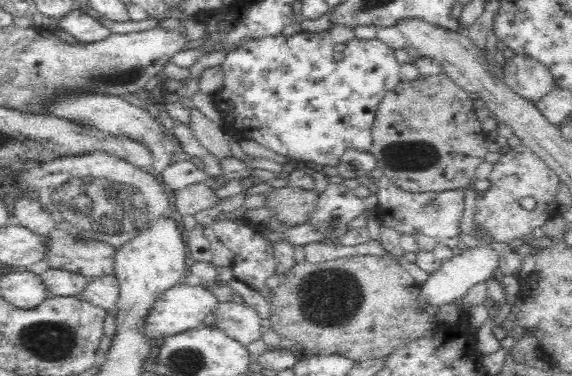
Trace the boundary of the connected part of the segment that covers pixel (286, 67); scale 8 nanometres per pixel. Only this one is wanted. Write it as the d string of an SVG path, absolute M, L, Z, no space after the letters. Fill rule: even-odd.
M329 30L320 33L300 31L292 36L284 36L280 33L275 36L246 40L237 48L229 51L220 65L224 73L222 87L212 95L215 98L216 107L218 107L218 113L220 113L223 127L226 130L234 132L237 141L255 141L260 145L264 145L264 147L270 151L286 156L287 159L298 160L298 162L310 161L322 166L336 166L342 161L341 157L347 150L354 149L370 152L373 144L371 130L376 117L376 111L378 111L378 105L380 105L386 93L388 93L390 89L394 89L397 83L401 82L399 72L401 65L398 64L396 56L394 56L395 49L390 48L390 46L380 40L380 38L364 40L355 37L351 39L343 51L343 58L339 61L334 61L334 56L332 56L334 55L334 45L333 36L329 34Z

